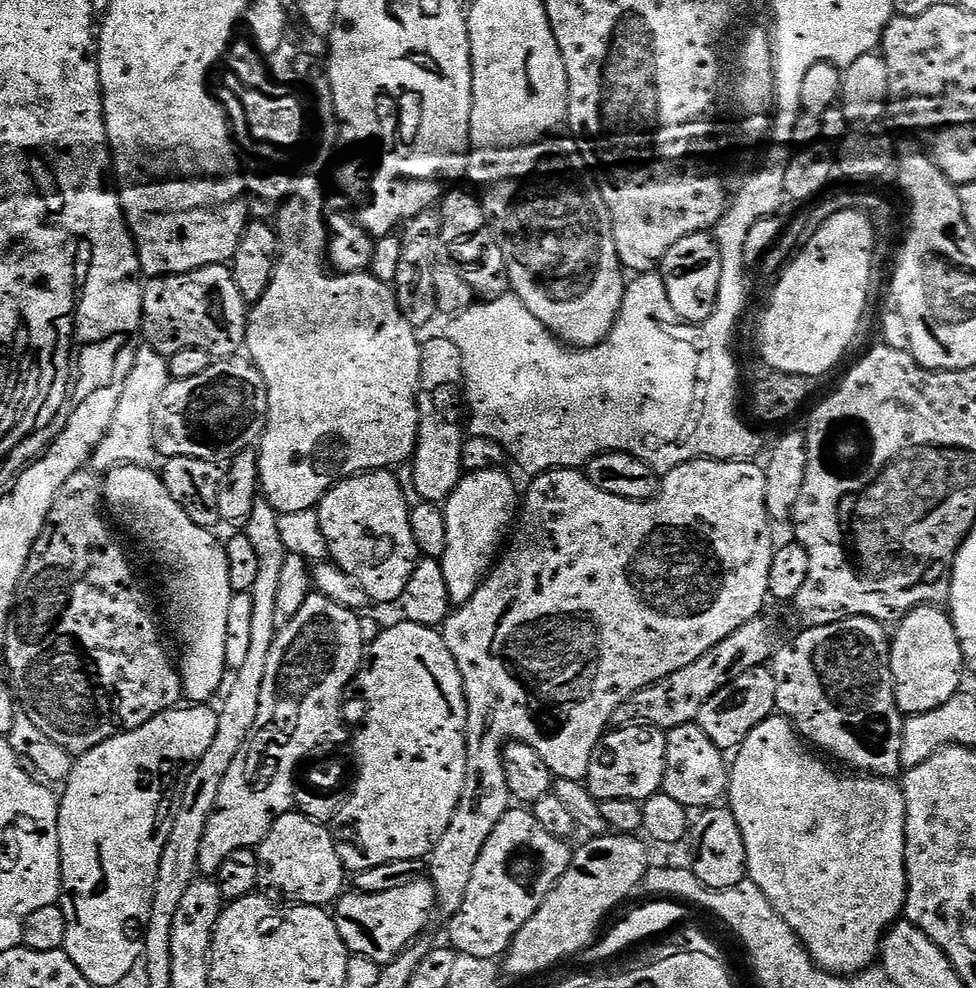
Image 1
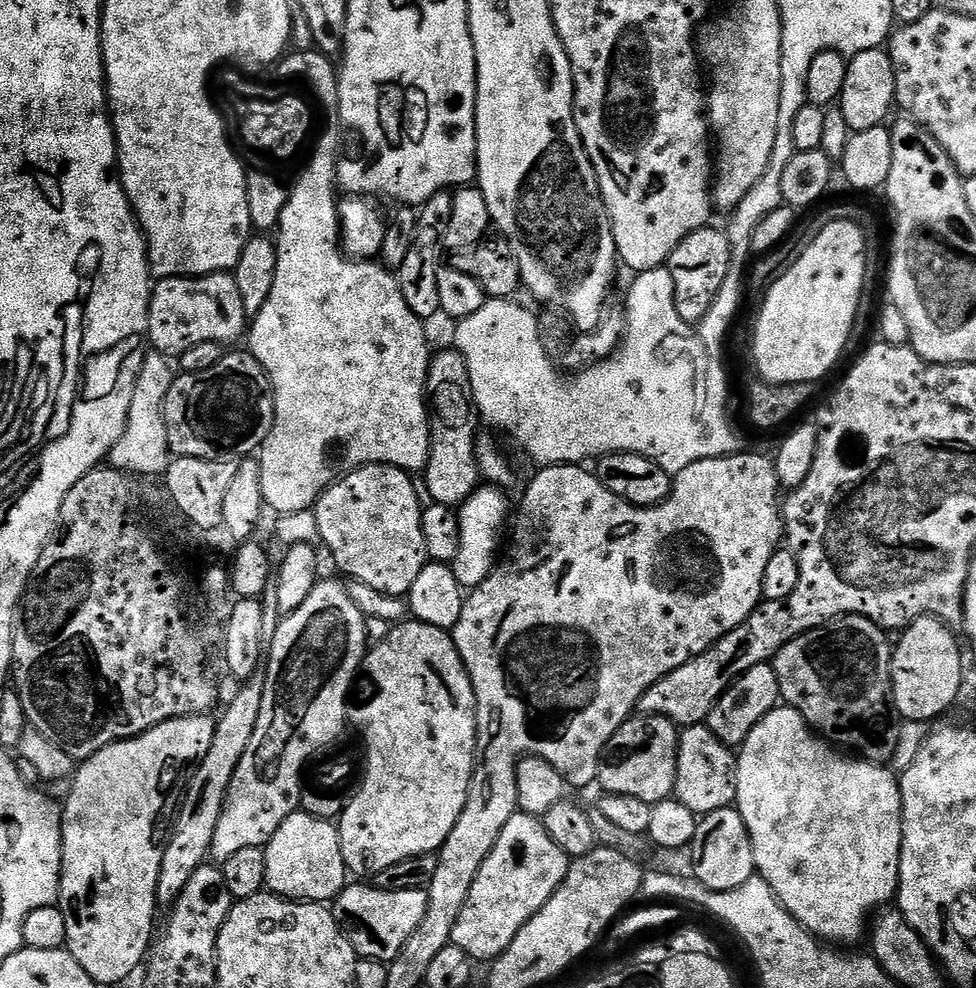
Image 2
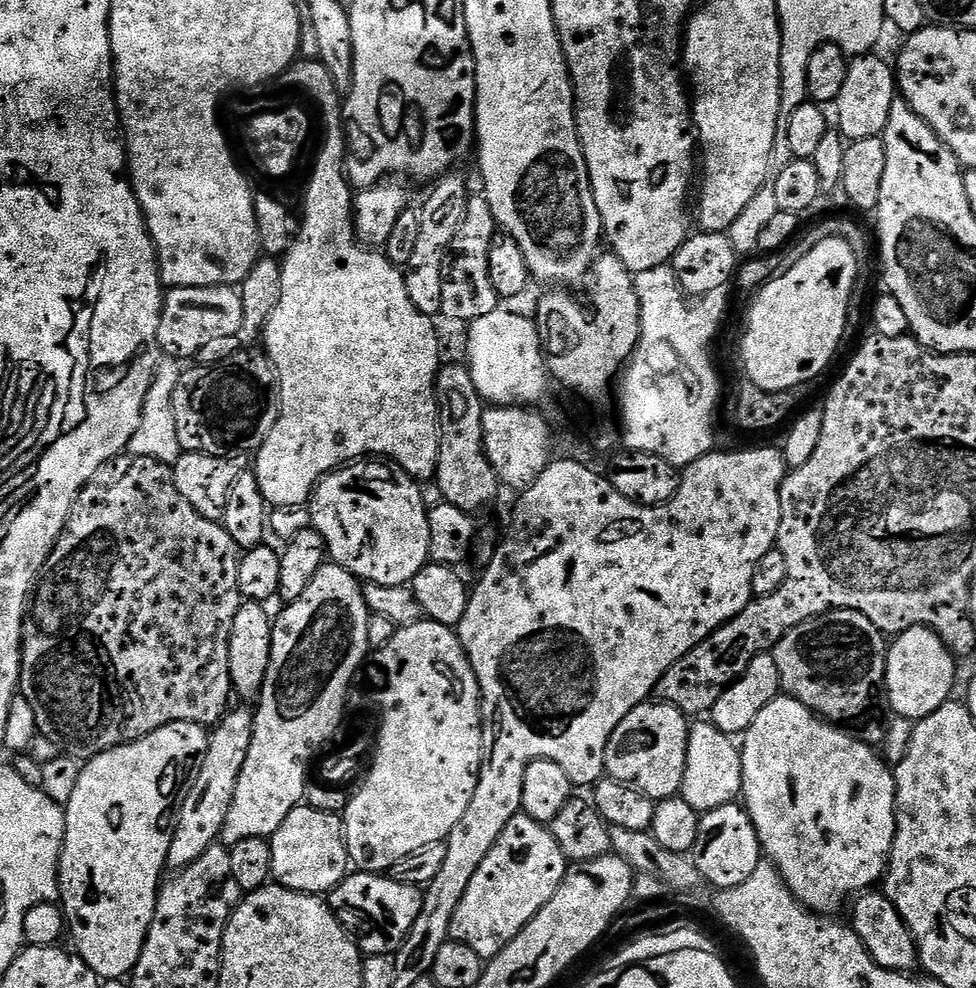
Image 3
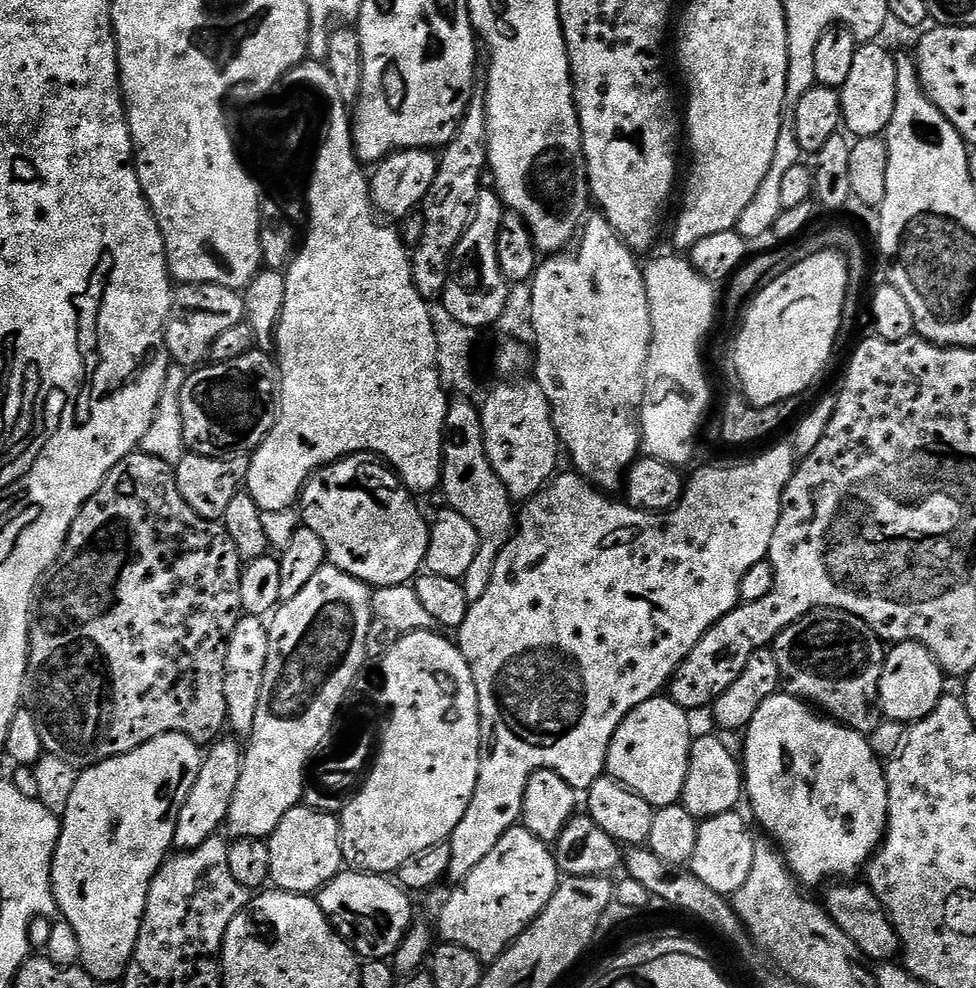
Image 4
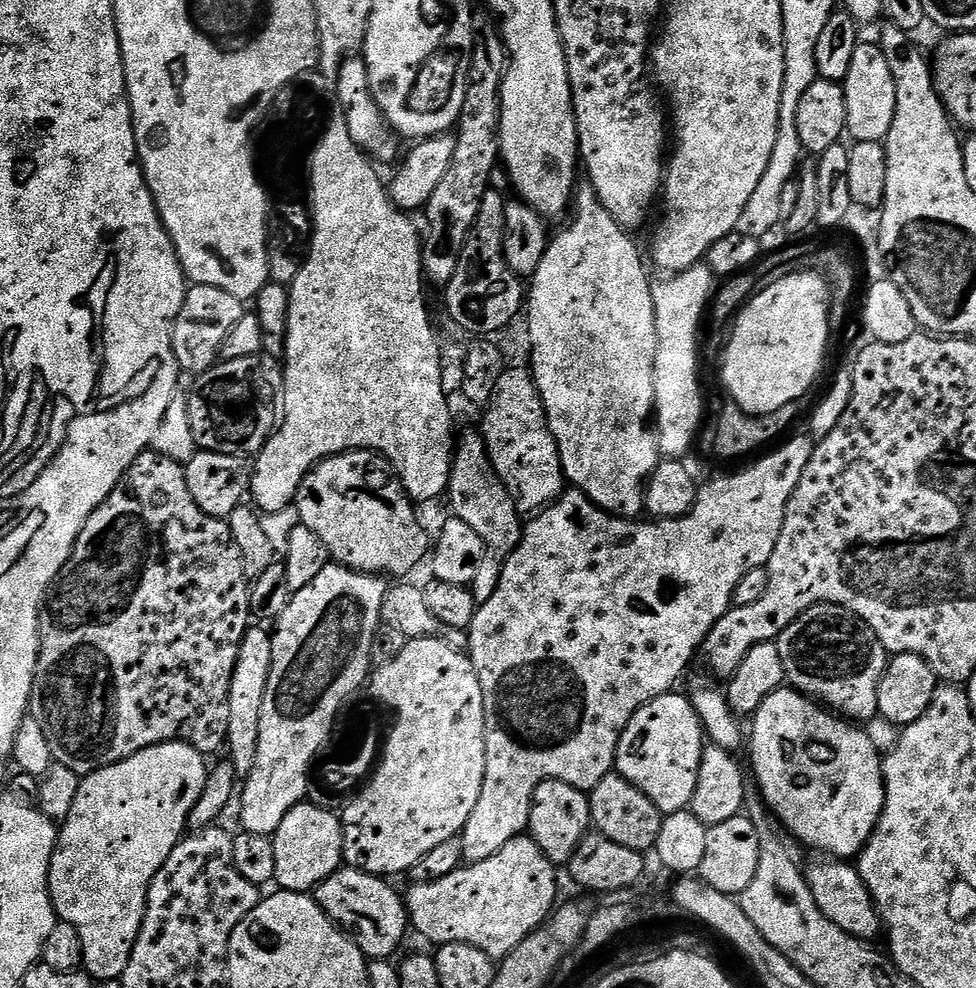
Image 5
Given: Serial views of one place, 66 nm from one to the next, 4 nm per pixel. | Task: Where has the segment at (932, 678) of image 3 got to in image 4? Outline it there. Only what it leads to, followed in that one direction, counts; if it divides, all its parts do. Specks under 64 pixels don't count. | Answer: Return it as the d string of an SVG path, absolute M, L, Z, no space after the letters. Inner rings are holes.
M896 642L887 649L884 657L884 669L880 679L879 709L885 720L896 720L899 724L911 726L917 720L926 718L938 706L938 702L946 695L944 688L946 673L938 661L932 656L932 651L919 642Z

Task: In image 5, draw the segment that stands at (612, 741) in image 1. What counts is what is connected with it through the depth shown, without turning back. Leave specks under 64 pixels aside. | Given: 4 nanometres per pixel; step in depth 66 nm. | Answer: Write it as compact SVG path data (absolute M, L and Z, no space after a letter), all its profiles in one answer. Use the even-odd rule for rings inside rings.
M676 695L659 696L636 711L620 735L614 765L615 771L642 790L662 814L683 812L691 805L706 747L706 733L696 707L687 695Z

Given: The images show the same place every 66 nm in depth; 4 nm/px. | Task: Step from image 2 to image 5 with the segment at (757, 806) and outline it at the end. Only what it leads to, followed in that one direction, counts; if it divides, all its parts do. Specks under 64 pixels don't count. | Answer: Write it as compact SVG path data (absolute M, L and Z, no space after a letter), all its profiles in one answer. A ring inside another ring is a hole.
M781 686L769 694L766 702L762 702L762 706L754 713L752 722L752 732L750 728L752 768L756 771L756 780L760 783L761 790L764 791L764 796L762 795L763 803L768 805L777 821L785 829L788 827L798 839L809 844L810 847L821 848L824 851L821 853L831 854L836 858L859 857L861 850L866 846L866 842L874 834L874 830L878 826L880 815L884 809L884 765L882 763L882 754L874 746L874 742L870 742L867 731L863 727L857 726L855 723L833 714L827 707L821 706L815 699L809 698L805 693L799 690L793 690L788 686Z

